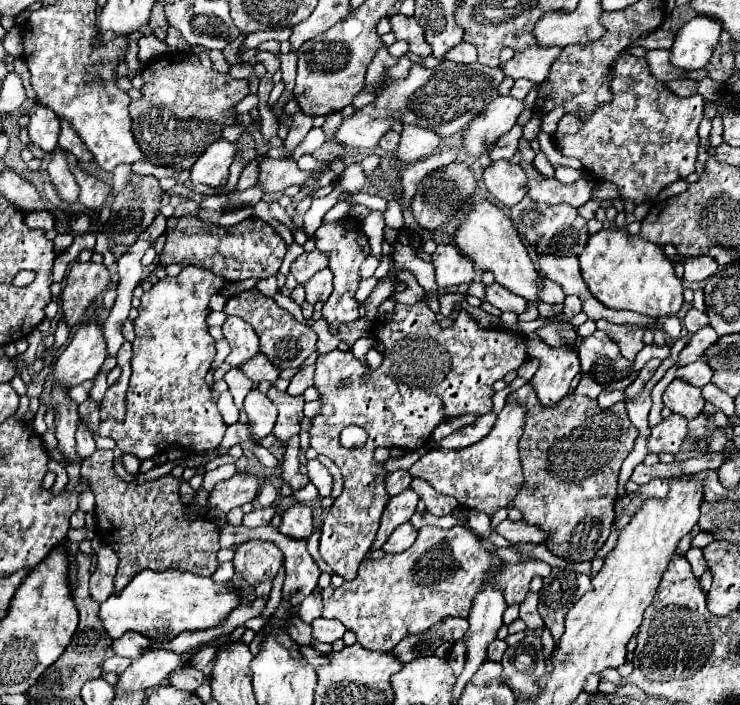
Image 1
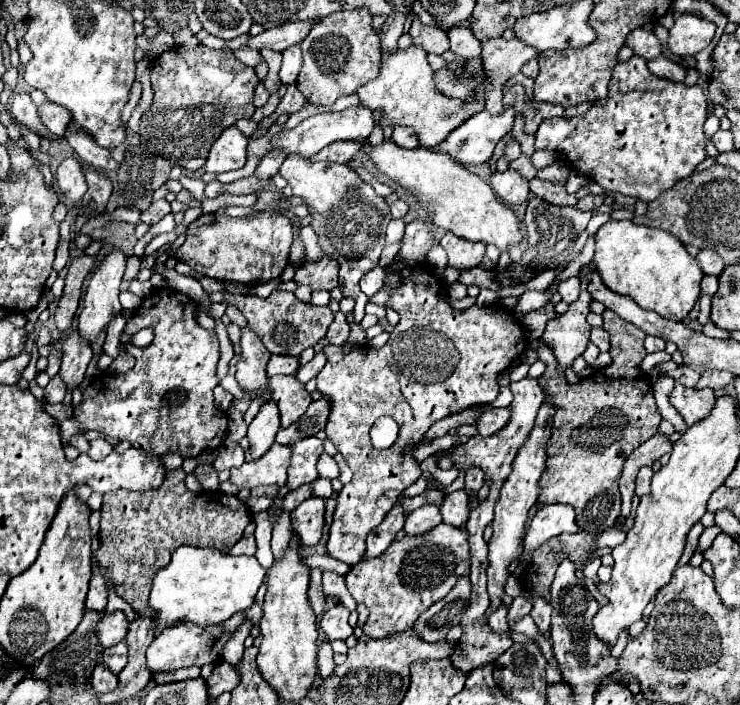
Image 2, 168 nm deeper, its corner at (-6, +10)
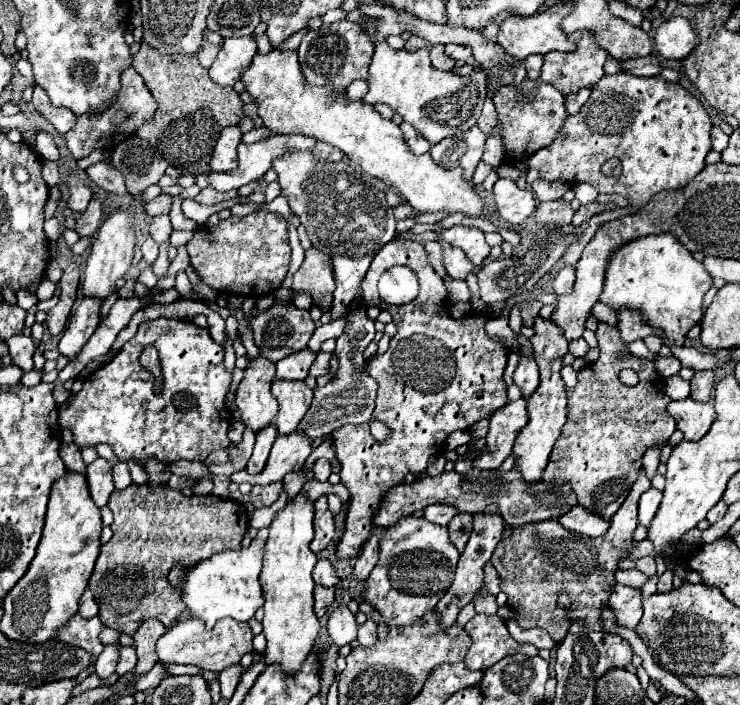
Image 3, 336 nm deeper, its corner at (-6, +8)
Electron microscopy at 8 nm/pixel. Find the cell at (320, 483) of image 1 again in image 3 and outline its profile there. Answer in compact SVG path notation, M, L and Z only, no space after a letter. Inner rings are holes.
M317 459L315 465L313 465L313 475L315 475L315 479L319 479L319 481L327 481L327 477L331 475L329 461L327 461L327 459Z

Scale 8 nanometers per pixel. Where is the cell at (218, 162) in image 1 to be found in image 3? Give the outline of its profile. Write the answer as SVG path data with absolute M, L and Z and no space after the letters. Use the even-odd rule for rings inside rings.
M237 125L225 127L215 145L211 157L213 171L233 171L237 167L237 145L241 143L241 131Z

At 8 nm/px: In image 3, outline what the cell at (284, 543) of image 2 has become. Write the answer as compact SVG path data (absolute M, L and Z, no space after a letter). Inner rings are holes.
M305 469L293 471L293 473L287 473L287 475L283 477L283 485L285 485L285 491L287 491L289 497L295 497L295 495L303 489L303 485L305 485L305 481L307 481L303 471L305 471Z

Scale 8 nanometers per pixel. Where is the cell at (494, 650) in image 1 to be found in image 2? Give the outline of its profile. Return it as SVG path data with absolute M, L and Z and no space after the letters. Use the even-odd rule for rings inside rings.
M501 607L497 609L489 619L487 619L489 627L493 631L509 631L509 625L507 625L507 607Z

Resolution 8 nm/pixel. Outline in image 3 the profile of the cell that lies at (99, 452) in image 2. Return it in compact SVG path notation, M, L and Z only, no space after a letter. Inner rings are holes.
M99 457L95 463L87 467L87 481L89 481L89 491L91 491L95 505L105 507L115 487L113 487L111 467L103 457Z

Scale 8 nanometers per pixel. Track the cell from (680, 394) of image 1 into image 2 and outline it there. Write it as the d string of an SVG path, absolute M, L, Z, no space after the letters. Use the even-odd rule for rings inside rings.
M675 381L675 389L669 395L671 405L685 419L687 425L693 425L709 415L715 403L715 393L711 389L693 389Z

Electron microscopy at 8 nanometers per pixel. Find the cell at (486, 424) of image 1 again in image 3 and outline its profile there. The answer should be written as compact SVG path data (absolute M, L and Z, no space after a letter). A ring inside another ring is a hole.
M511 401L507 407L491 415L487 441L487 454L473 461L473 467L481 470L499 469L499 465L513 453L519 431L527 425L527 401Z

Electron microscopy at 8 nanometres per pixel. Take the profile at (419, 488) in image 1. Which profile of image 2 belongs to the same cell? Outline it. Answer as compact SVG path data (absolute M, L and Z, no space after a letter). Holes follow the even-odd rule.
M463 489L459 491L453 491L453 493L447 493L443 497L443 503L441 503L441 515L443 515L443 521L449 523L449 525L457 525L457 527L465 527L467 519L469 519L469 507L467 507L467 493Z

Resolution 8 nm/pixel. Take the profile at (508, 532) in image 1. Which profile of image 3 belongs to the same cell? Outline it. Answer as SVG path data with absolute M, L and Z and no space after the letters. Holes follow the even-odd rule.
M581 505L573 507L567 515L563 515L561 523L571 531L589 535L589 537L599 537L609 529L609 519L605 519L589 509L583 509Z

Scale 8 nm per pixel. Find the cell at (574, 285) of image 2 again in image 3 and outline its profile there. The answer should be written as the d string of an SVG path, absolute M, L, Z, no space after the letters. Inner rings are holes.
M567 265L567 267L563 267L563 269L555 275L555 279L553 279L553 289L555 289L557 295L563 295L563 293L571 291L573 283L575 283L575 267Z

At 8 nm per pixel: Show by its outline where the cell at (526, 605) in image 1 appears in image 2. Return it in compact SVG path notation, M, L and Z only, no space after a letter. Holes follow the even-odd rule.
M529 591L529 593L531 593L531 597L533 597L533 611L531 611L531 617L533 617L533 621L537 623L539 631L545 633L545 631L549 629L549 625L551 625L551 605L549 605L543 597L535 595L533 591Z

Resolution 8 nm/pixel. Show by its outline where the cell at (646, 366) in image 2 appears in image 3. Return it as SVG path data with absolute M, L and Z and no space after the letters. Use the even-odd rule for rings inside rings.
M637 340L628 345L630 352L638 357L643 357L649 359L651 361L654 360L655 354L651 353L646 345L644 344L643 340Z

